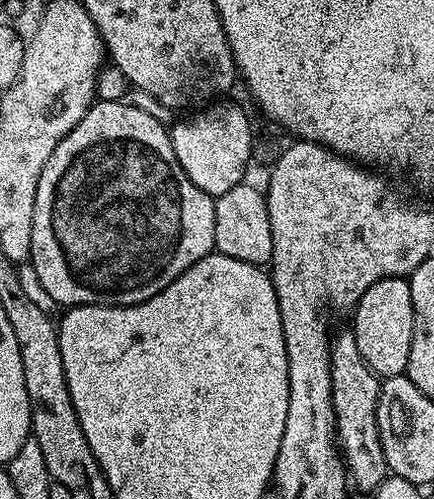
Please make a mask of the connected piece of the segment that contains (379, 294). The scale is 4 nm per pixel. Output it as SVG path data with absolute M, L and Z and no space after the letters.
M383 278L362 296L354 308L356 323L350 326L358 340L358 352L381 379L404 374L410 360L410 344L414 336L414 308L410 300L408 278Z

